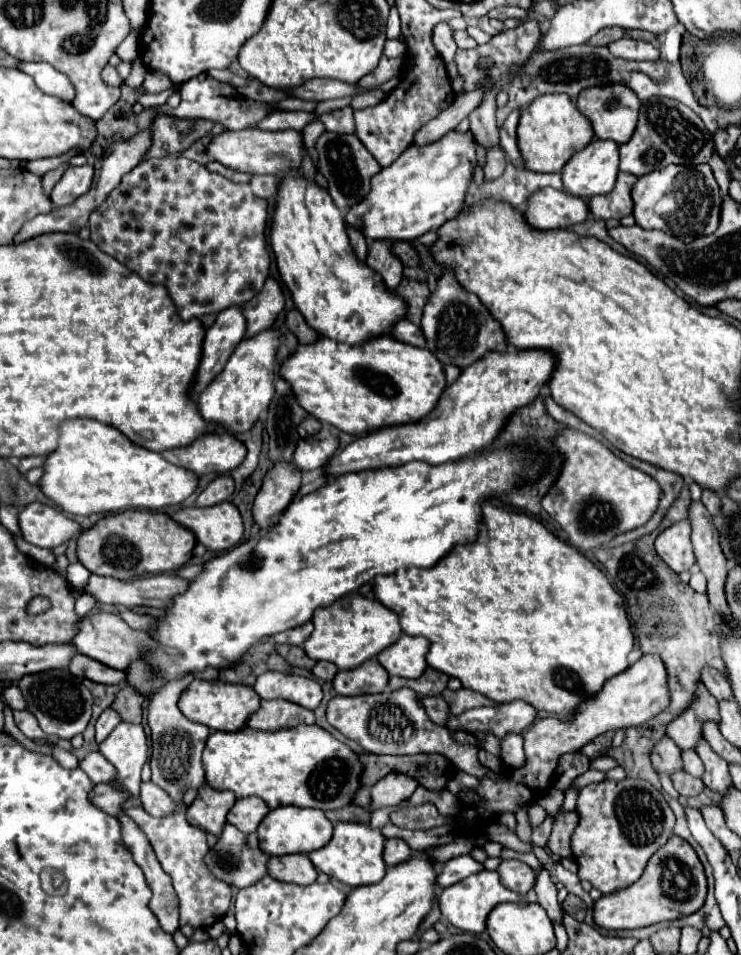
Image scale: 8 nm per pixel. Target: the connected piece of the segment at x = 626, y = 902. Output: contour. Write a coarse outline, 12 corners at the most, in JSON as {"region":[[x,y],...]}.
{"region":[[672,835],[634,885],[594,903],[604,929],[640,929],[704,905],[704,867]]}

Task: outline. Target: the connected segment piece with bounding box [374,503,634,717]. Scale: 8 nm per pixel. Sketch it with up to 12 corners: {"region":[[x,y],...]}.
{"region":[[530,515],[374,579],[426,663],[572,715],[634,647],[624,599]]}

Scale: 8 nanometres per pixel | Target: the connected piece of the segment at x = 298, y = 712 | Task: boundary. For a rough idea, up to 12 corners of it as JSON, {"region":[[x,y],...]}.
{"region":[[262,701],[248,725],[278,731],[316,723],[314,711],[290,701]]}

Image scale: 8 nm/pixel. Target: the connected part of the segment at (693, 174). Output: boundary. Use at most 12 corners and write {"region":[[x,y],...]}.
{"region":[[668,165],[638,179],[642,229],[710,235],[722,197],[710,165]]}

